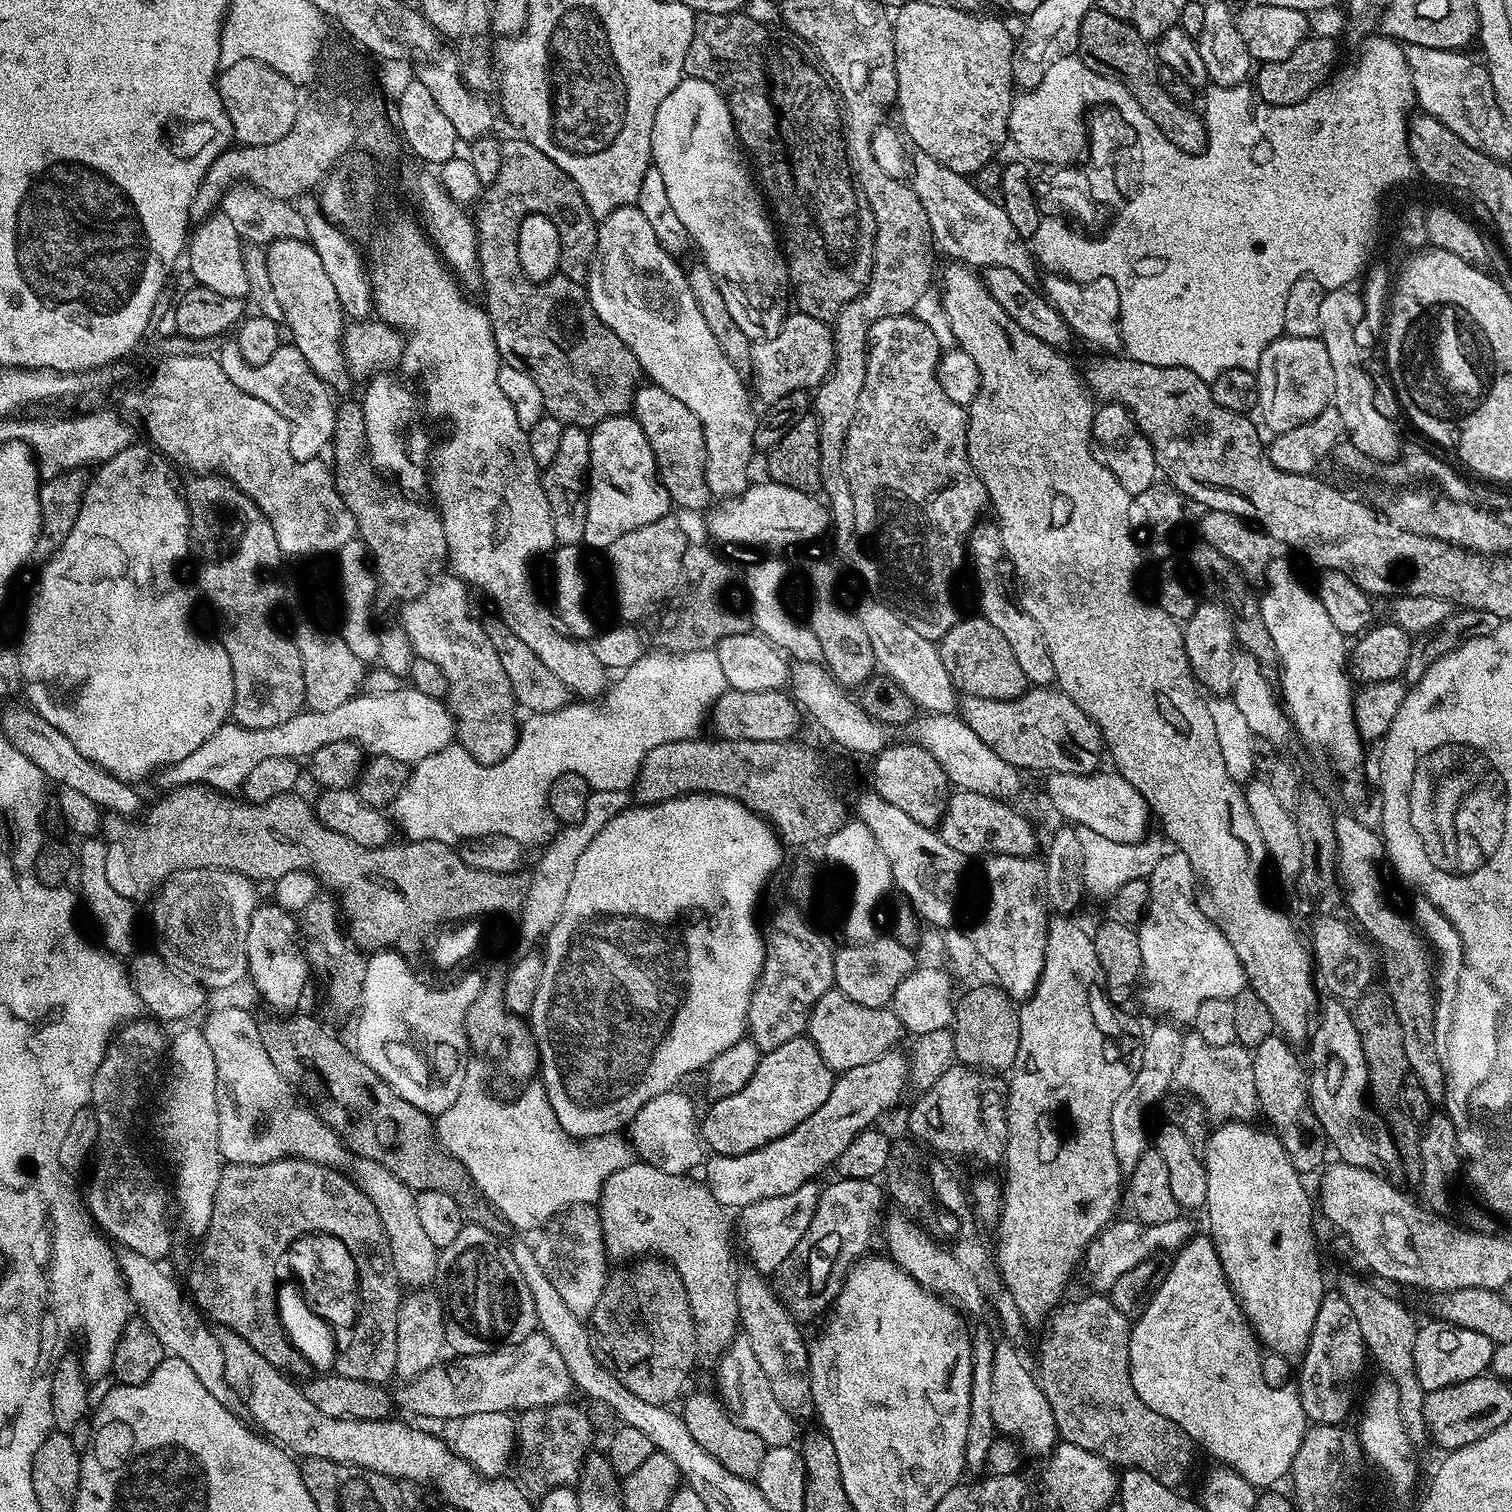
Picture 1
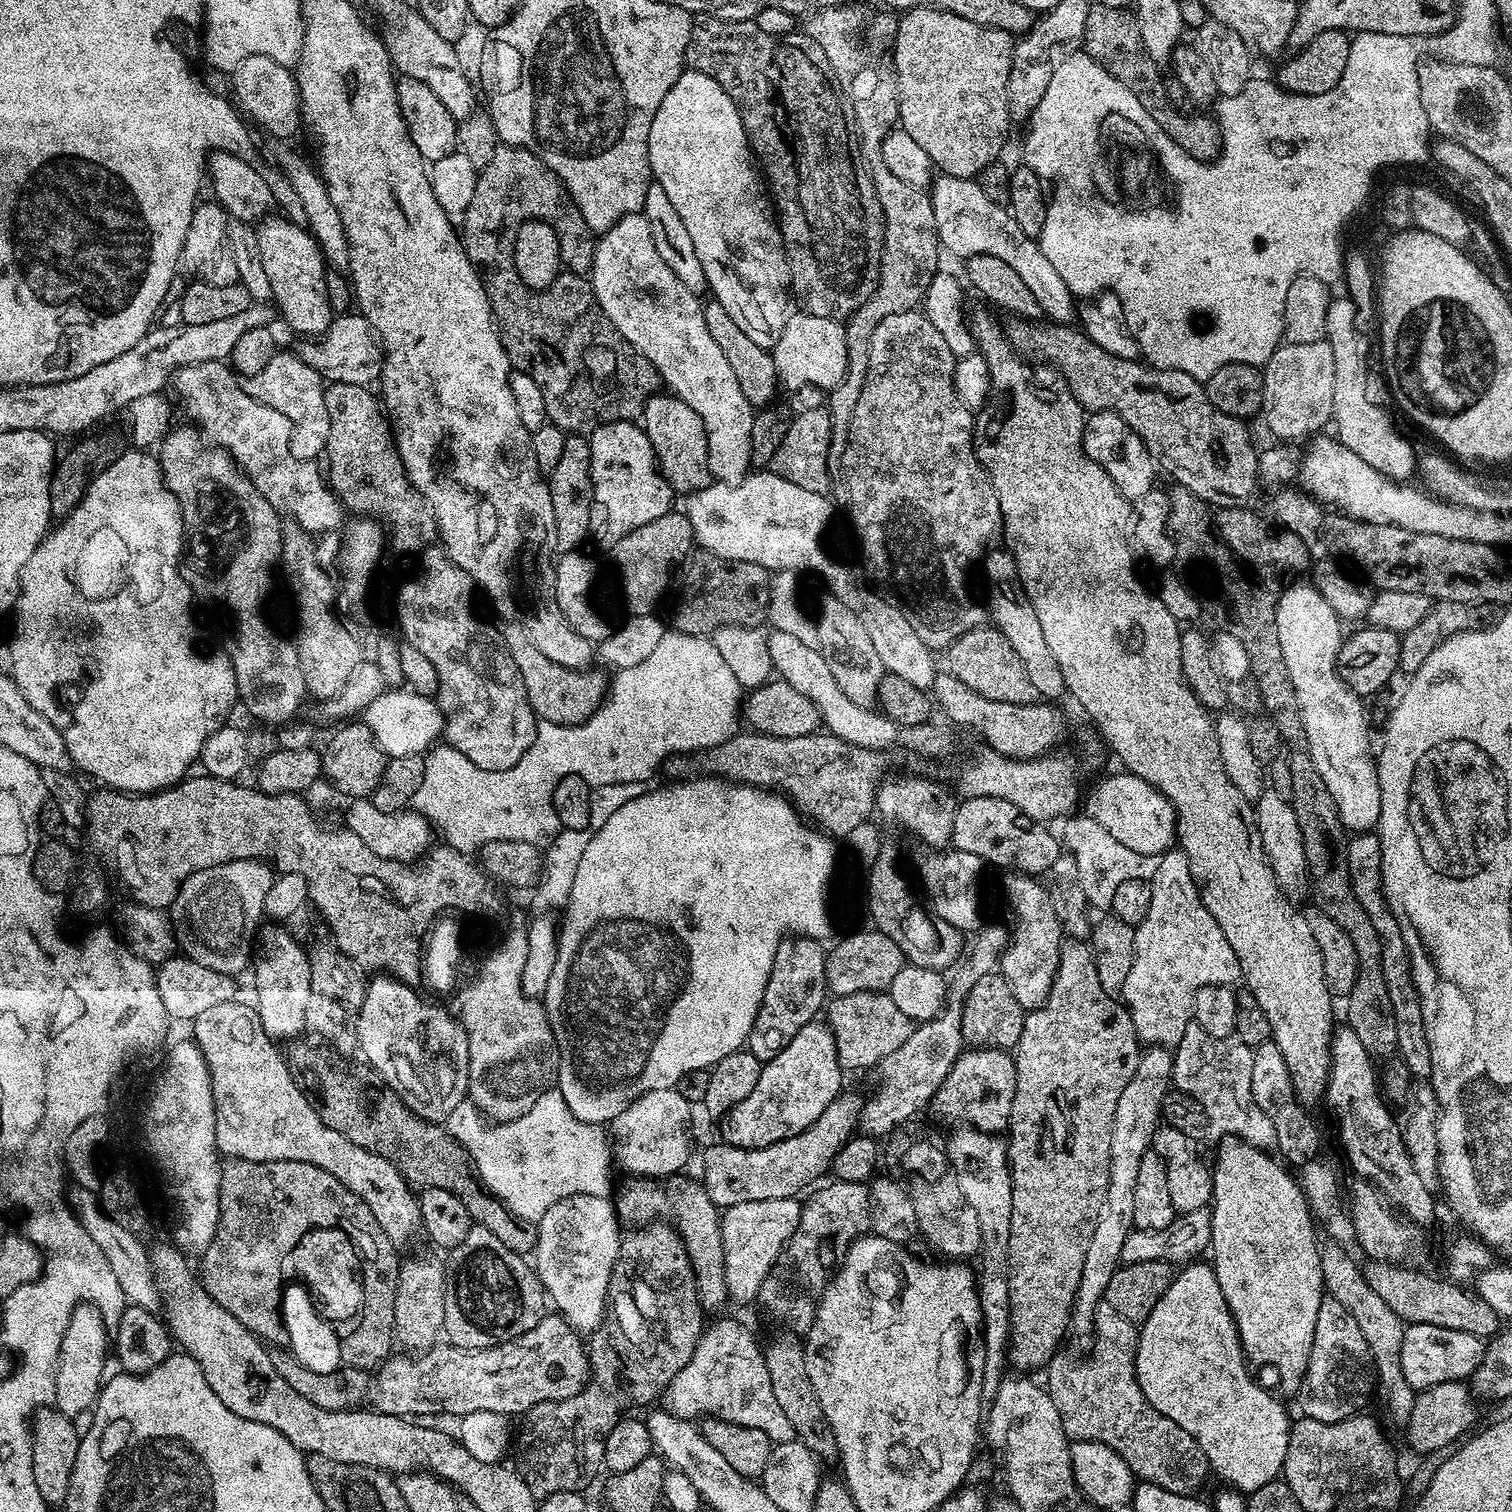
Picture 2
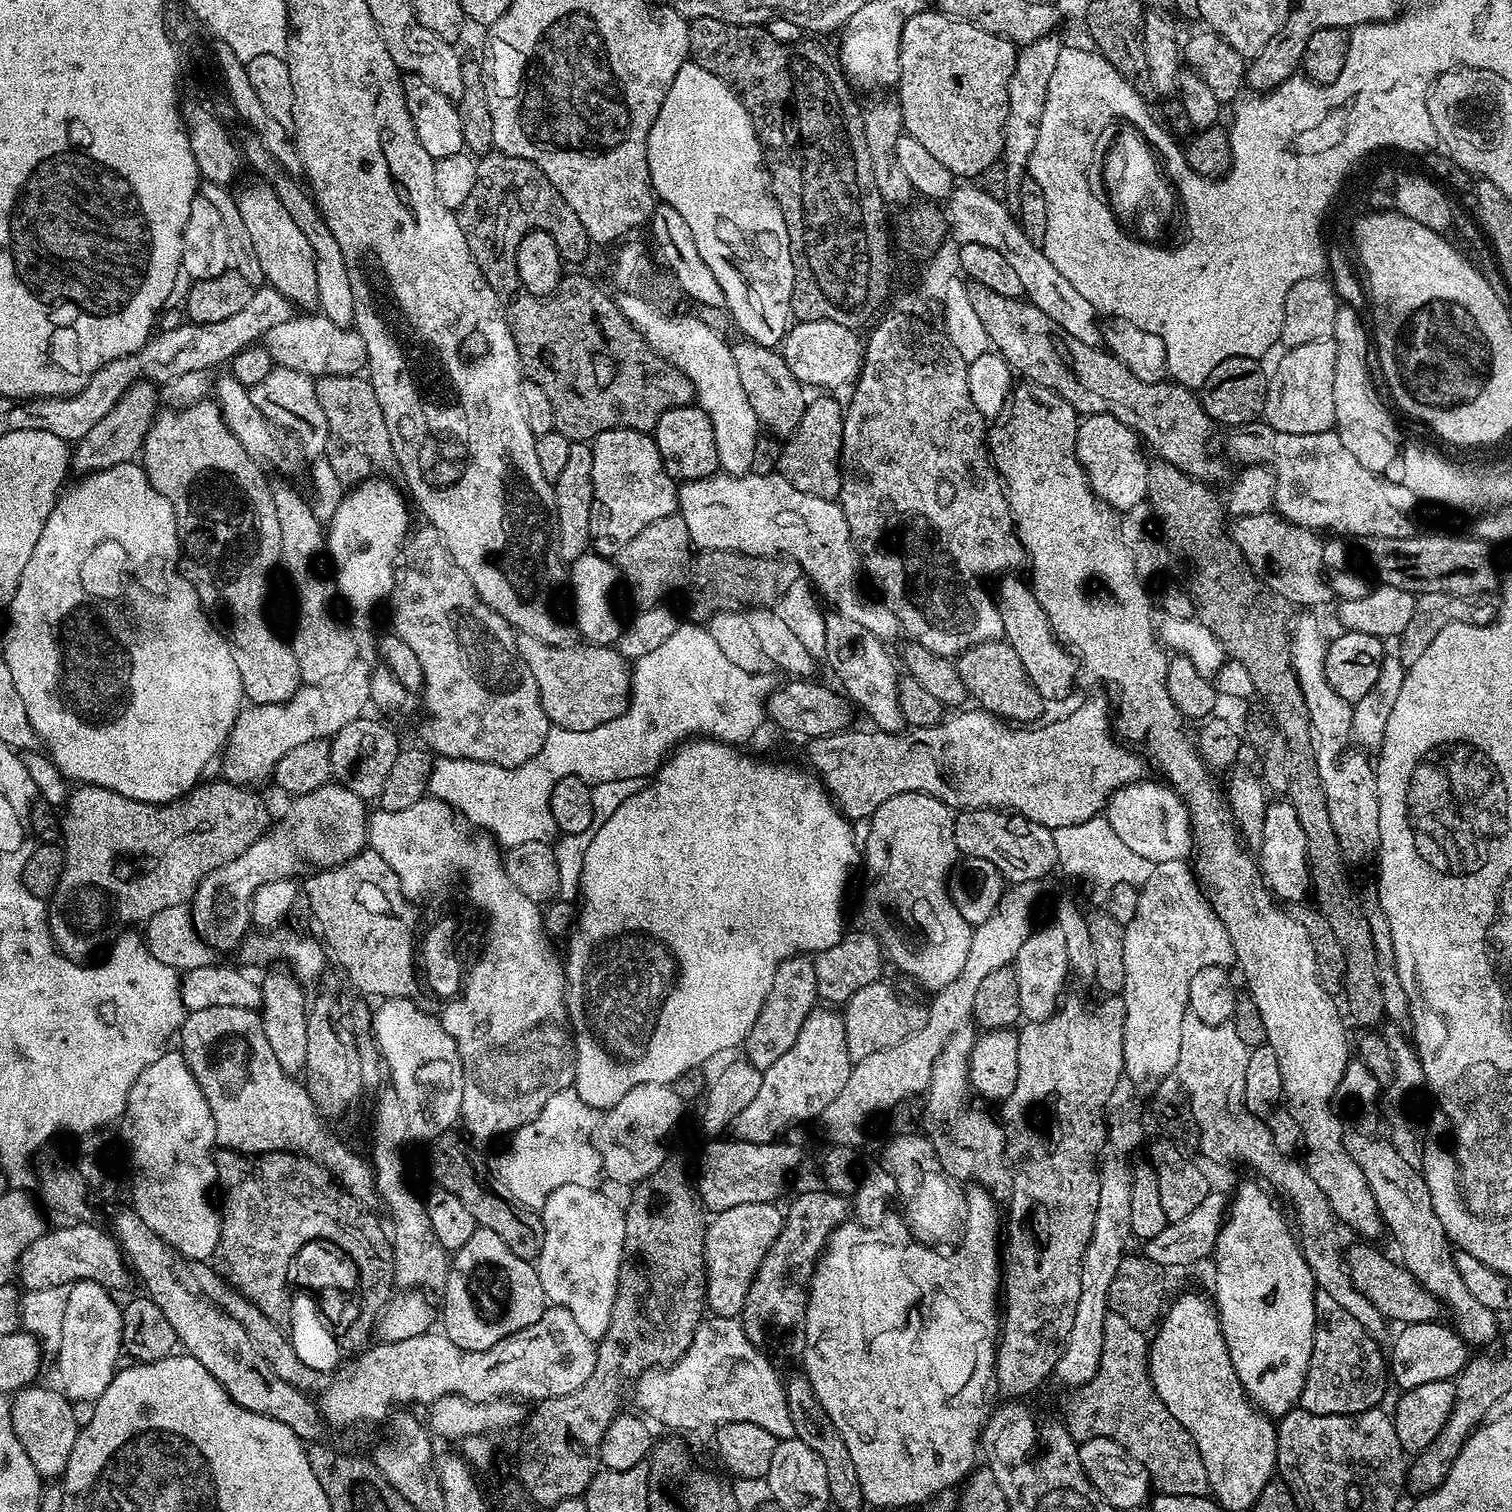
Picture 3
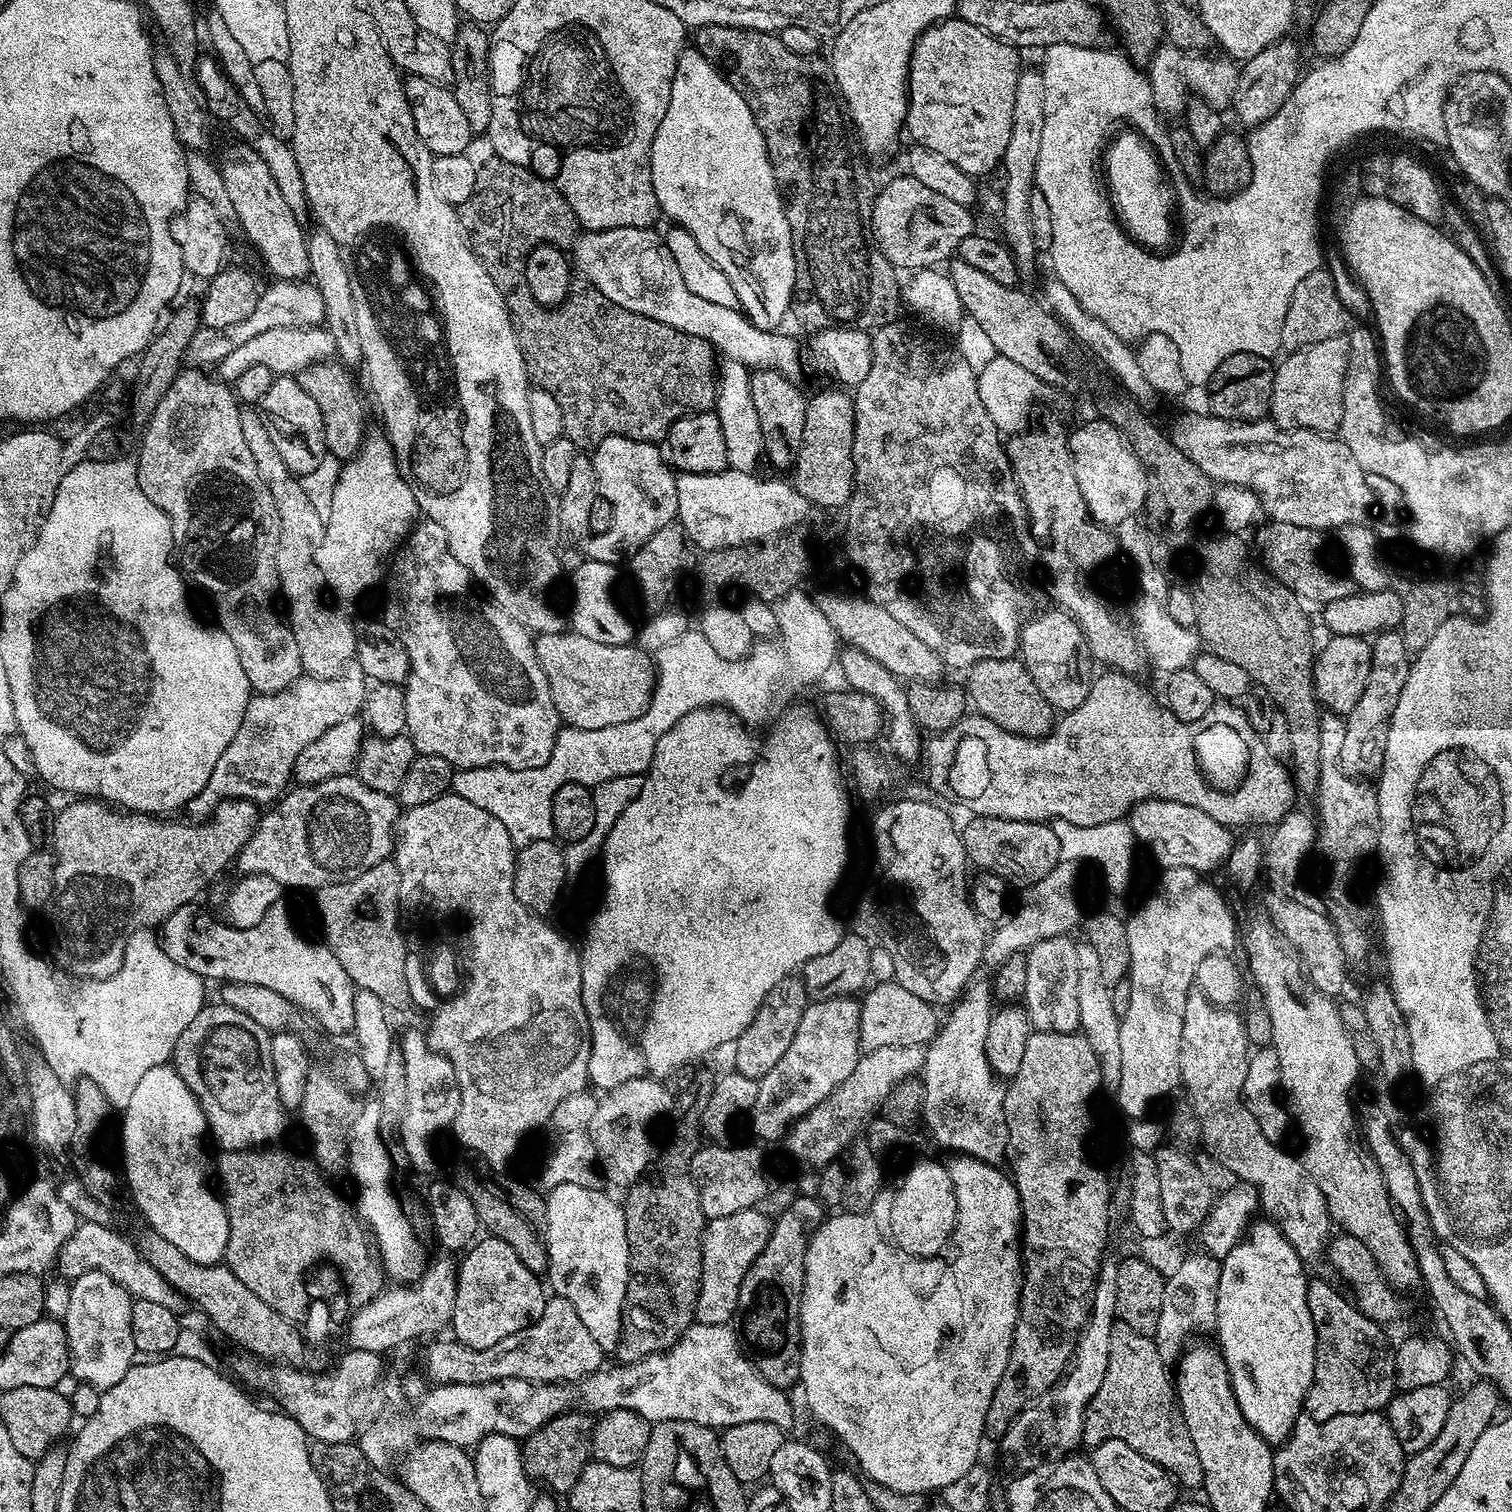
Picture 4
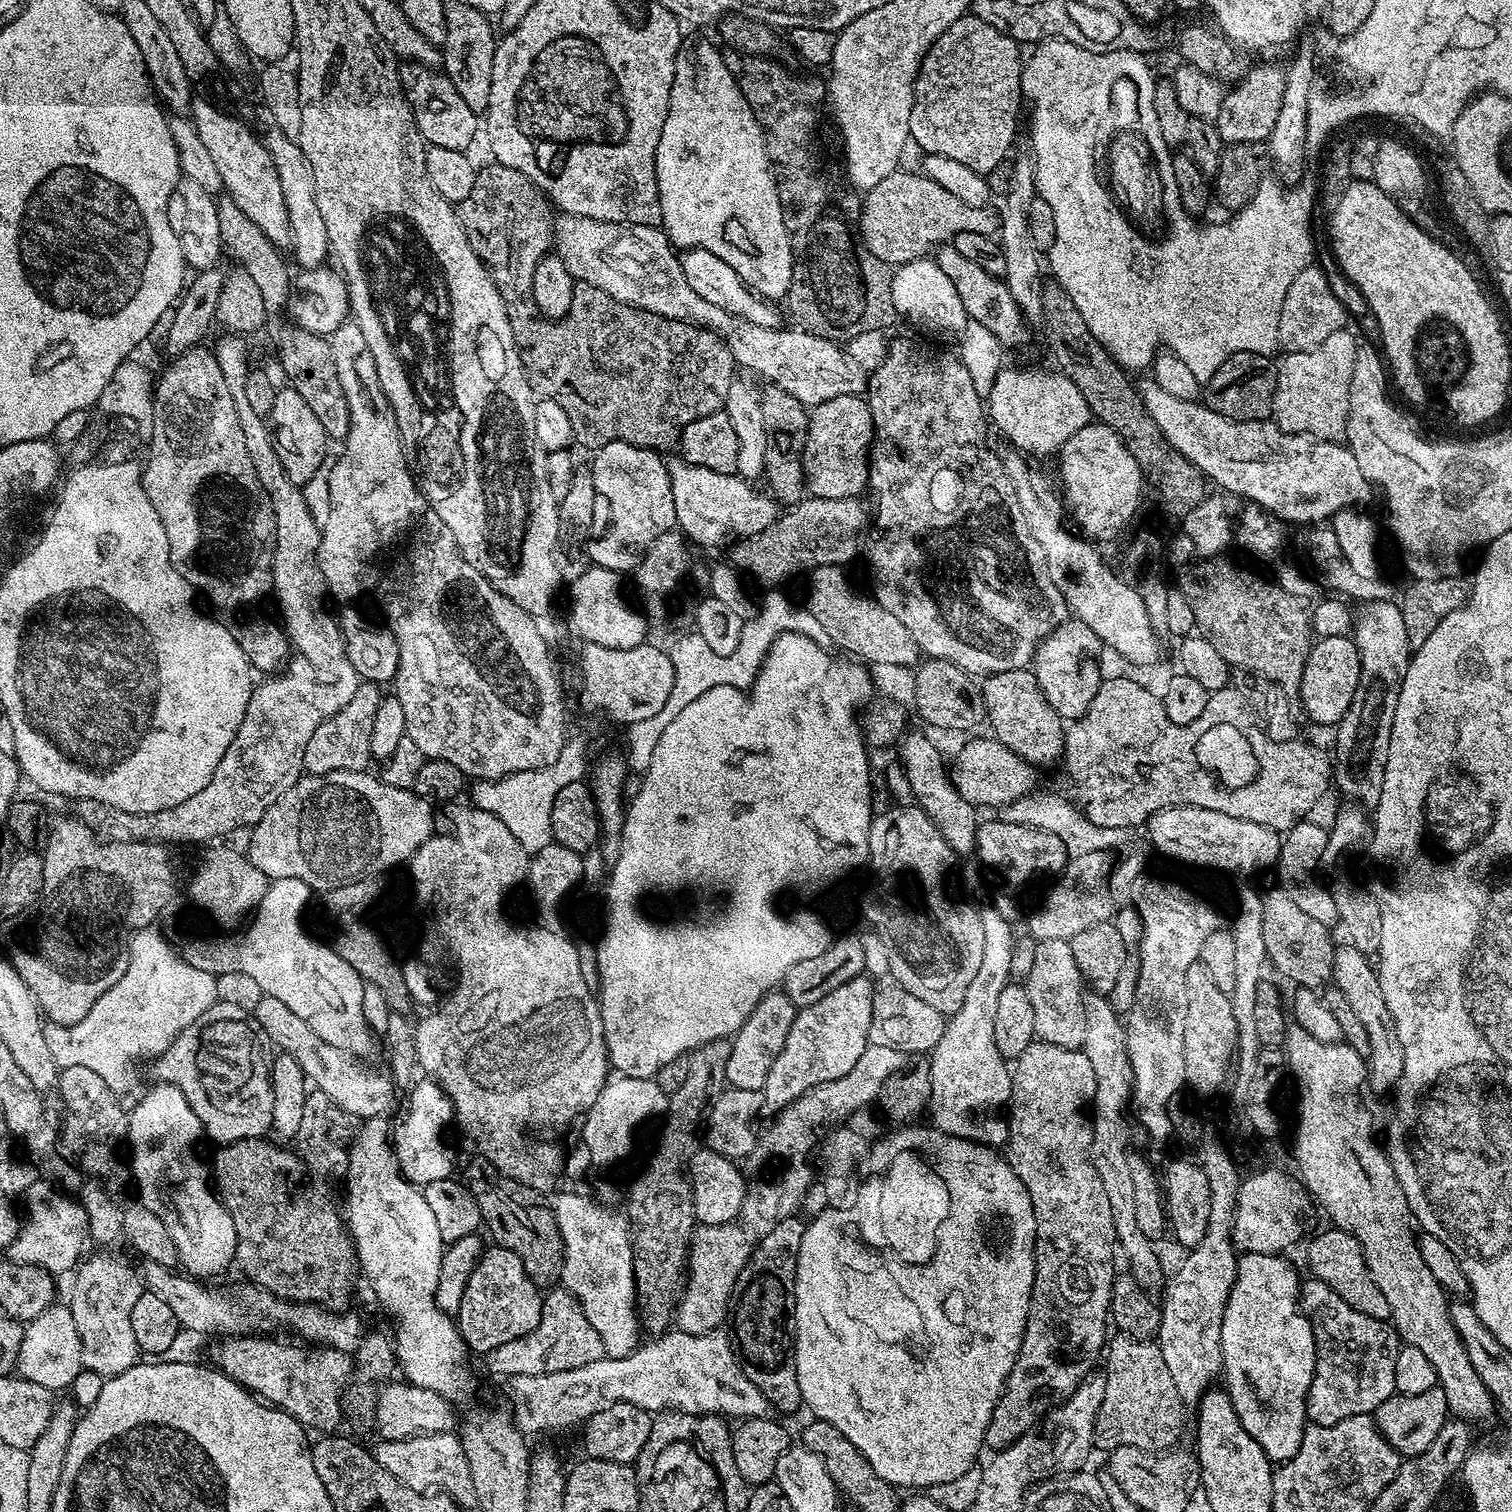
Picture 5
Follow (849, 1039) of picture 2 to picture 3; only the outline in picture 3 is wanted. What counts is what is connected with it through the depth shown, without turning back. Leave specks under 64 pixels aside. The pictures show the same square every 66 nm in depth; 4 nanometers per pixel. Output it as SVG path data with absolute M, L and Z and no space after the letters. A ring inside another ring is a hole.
M877 982L870 986L862 986L862 990L858 990L858 994L851 996L843 1005L846 1046L853 1061L866 1058L870 1054L878 1054L878 1050L898 1046L898 1042L910 1038L910 1034L924 1028L925 1009L903 1000L890 985L884 983Z

